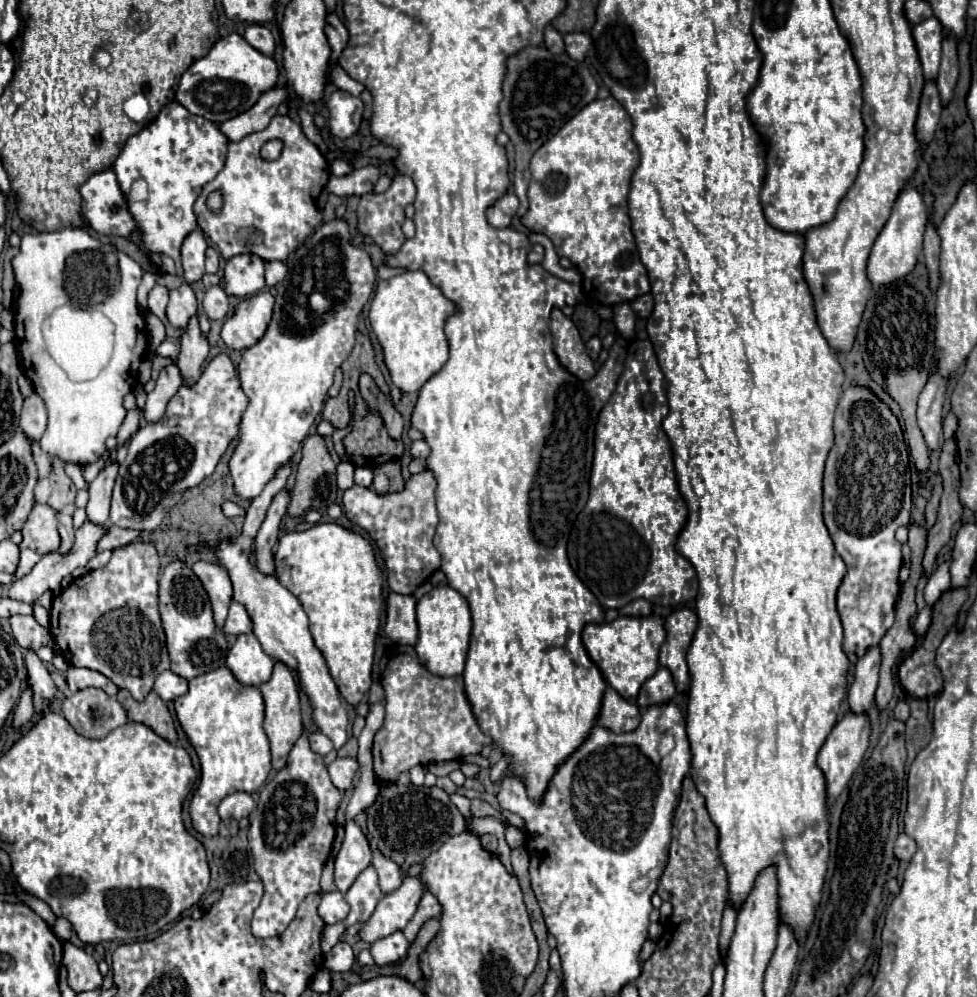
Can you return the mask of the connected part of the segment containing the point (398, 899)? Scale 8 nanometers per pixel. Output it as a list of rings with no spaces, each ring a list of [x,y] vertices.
[[[407,875],[403,885],[395,893],[385,895],[377,903],[373,915],[367,919],[367,923],[359,931],[359,937],[367,943],[373,943],[395,931],[403,931],[409,919],[413,917],[423,891],[425,887],[421,885],[419,877]]]

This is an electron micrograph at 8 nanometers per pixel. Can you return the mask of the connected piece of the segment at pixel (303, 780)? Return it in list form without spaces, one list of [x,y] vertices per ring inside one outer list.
[[[307,731],[281,769],[259,793],[255,815],[249,817],[249,847],[253,853],[253,869],[263,881],[265,893],[253,917],[255,937],[277,937],[293,921],[299,903],[309,893],[321,893],[319,879],[325,859],[335,839],[335,809],[341,801],[339,789],[331,783],[323,757],[309,749]]]

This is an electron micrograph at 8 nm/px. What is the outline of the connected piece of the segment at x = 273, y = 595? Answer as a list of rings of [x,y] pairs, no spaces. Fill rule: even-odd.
[[[285,465],[285,469],[281,469],[281,473],[277,473],[277,477],[273,481],[269,481],[269,485],[265,485],[263,493],[259,497],[255,497],[251,507],[247,509],[243,533],[231,541],[227,541],[227,539],[221,541],[217,547],[217,557],[231,577],[231,583],[235,589],[233,599],[239,601],[241,605],[245,605],[245,609],[253,621],[253,633],[259,639],[259,643],[263,645],[265,653],[273,661],[285,663],[291,671],[297,673],[299,687],[307,695],[307,699],[313,707],[313,721],[315,721],[317,729],[325,737],[331,739],[335,749],[341,749],[341,745],[348,740],[349,719],[347,711],[341,705],[339,691],[337,691],[337,685],[329,673],[329,667],[327,667],[321,651],[315,647],[315,641],[313,641],[311,631],[309,631],[307,613],[303,611],[299,599],[293,593],[289,593],[273,575],[261,577],[261,573],[257,573],[257,569],[253,569],[253,561],[251,561],[251,545],[253,545],[253,539],[257,535],[257,529],[265,519],[265,513],[271,505],[271,499],[285,487],[285,481],[289,475],[291,475],[291,465]]]

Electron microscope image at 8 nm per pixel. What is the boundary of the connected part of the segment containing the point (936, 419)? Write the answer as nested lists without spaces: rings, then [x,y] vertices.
[[[933,373],[925,385],[925,389],[919,395],[919,407],[917,407],[917,421],[919,427],[923,431],[925,443],[929,447],[929,451],[935,451],[941,445],[941,409],[943,409],[943,401],[945,401],[945,391],[947,391],[947,383],[943,377],[939,377],[937,373]]]

